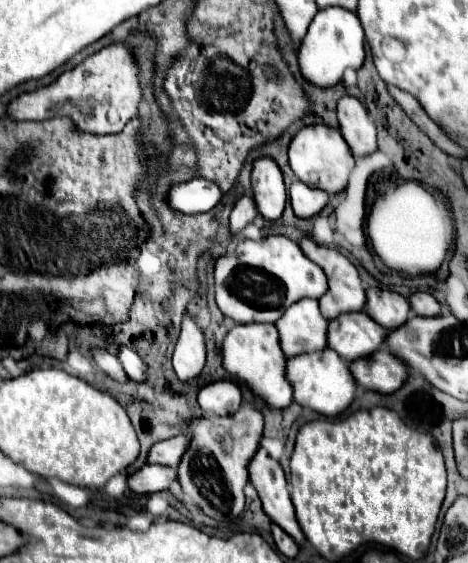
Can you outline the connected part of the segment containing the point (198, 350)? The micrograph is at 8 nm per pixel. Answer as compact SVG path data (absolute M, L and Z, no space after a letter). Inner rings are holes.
M185 315L181 323L179 341L173 351L173 369L181 381L197 377L205 363L205 339L195 321Z

